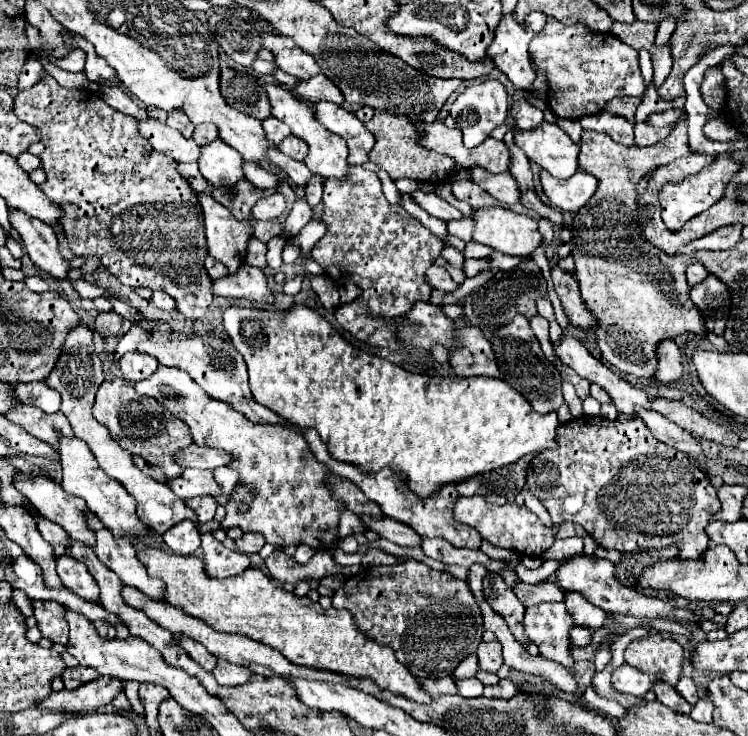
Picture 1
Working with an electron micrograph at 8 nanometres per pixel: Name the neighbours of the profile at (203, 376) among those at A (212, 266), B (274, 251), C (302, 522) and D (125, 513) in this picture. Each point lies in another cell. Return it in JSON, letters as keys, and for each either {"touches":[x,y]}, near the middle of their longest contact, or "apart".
{"A":"apart","B":"apart","C":{"touches":[220,399]},"D":"apart"}

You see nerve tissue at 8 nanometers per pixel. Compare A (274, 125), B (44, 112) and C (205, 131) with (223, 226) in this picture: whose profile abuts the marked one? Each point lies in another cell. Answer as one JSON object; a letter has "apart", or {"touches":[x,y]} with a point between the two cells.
{"A":"apart","B":{"touches":[203,222]},"C":"apart"}

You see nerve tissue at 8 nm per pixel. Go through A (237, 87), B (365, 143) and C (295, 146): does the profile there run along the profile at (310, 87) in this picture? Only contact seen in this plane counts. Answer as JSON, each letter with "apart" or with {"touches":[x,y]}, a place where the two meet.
{"A":"apart","B":{"touches":[328,101]},"C":"apart"}

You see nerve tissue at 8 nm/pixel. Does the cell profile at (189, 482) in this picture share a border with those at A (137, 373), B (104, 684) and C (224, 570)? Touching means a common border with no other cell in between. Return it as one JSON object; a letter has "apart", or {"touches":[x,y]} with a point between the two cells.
{"A":"apart","B":"apart","C":"apart"}

